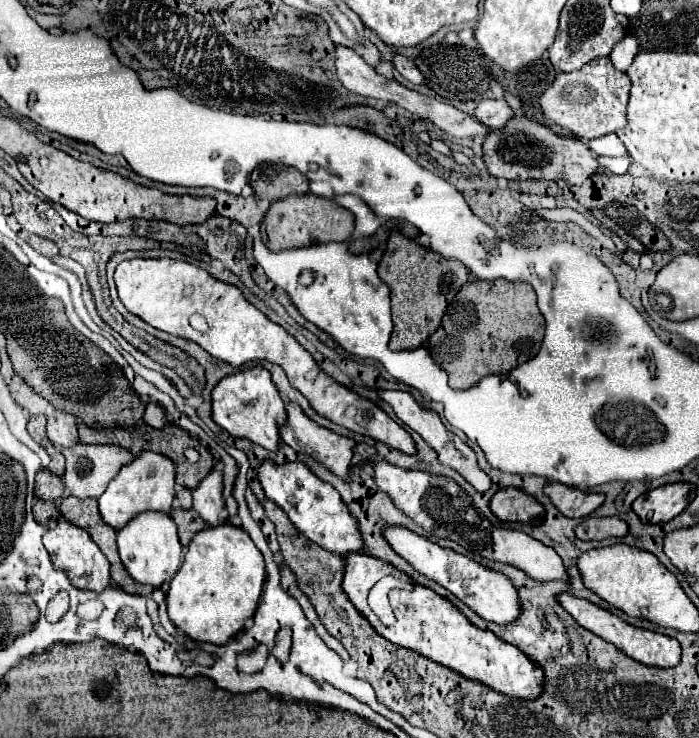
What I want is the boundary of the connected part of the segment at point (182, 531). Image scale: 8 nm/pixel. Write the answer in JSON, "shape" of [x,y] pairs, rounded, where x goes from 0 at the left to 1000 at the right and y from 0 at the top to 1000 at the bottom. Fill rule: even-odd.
{"shape":[[[255,688],[246,694],[246,702],[255,713],[255,724],[258,724],[258,734],[263,740],[269,740],[269,734],[275,732],[275,726],[280,721],[286,721],[295,710],[292,705],[286,702],[286,696],[280,691],[263,691],[263,688]]]}

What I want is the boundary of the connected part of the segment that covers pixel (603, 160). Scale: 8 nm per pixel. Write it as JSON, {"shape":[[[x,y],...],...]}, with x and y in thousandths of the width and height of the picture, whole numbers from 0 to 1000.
{"shape":[[[896,209],[896,211],[887,211],[887,214],[867,214],[867,211],[856,211],[853,217],[856,217],[856,222],[864,228],[864,233],[867,233],[867,236],[893,236],[893,233],[898,230],[901,220],[904,220],[898,209]]]}

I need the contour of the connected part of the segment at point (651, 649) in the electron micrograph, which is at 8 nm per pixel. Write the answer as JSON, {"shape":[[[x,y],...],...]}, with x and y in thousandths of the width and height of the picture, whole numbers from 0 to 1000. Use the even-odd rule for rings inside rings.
{"shape":[[[804,802],[798,808],[804,824],[818,832],[818,837],[838,854],[850,856],[853,862],[876,870],[881,878],[887,878],[893,886],[898,886],[901,892],[918,897],[918,900],[927,900],[927,902],[941,902],[941,905],[959,905],[959,902],[967,902],[973,897],[973,873],[961,864],[961,862],[950,862],[950,859],[941,859],[941,856],[933,856],[933,854],[921,854],[921,851],[913,851],[913,848],[904,848],[898,843],[893,843],[890,837],[884,837],[881,832],[873,832],[870,827],[835,813],[835,810],[824,810],[813,802]]]}

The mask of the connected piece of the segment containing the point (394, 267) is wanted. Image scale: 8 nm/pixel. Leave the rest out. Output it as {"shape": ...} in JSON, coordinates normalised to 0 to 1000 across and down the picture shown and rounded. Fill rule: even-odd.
{"shape":[[[564,312],[555,322],[552,341],[541,358],[541,374],[555,385],[561,396],[561,474],[601,472],[618,455],[618,450],[624,450],[641,412],[670,382],[670,366],[664,358],[632,350],[615,336],[607,336],[575,320],[569,312]]]}

